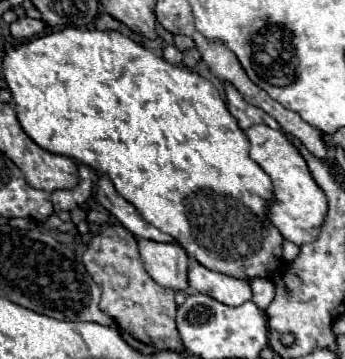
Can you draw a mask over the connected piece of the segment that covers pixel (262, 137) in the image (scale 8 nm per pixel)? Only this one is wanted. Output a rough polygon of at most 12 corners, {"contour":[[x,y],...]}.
{"contour":[[265,124],[245,130],[273,180],[269,220],[313,242],[327,212],[299,150]]}

